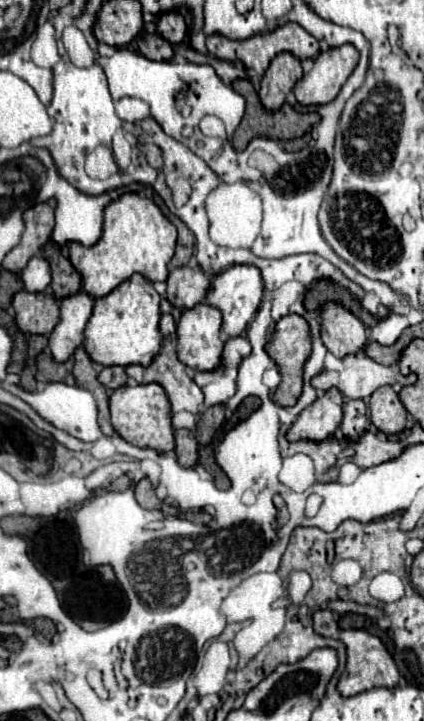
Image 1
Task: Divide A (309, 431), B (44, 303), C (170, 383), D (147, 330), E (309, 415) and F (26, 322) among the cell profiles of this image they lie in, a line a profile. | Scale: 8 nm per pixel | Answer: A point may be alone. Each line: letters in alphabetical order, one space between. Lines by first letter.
A E
B F
C
D

